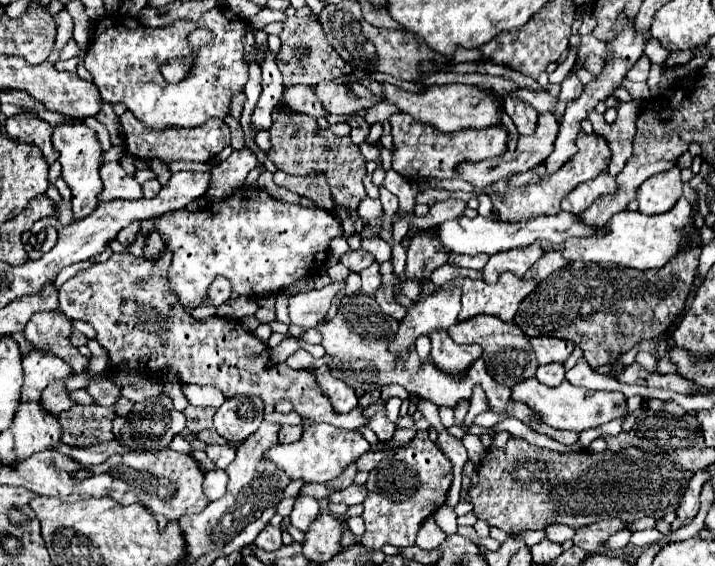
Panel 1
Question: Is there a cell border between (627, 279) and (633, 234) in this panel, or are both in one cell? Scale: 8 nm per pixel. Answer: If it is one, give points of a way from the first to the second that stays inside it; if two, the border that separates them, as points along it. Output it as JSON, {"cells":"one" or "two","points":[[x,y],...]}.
{"cells":"two","points":[[570,263],[613,263],[614,265],[626,266],[635,270],[661,269],[682,251]]}

